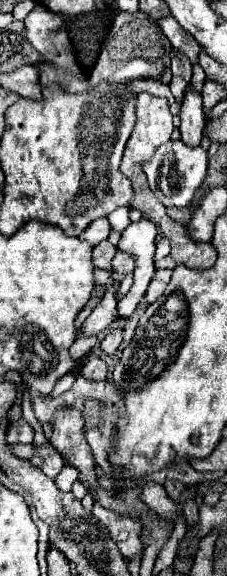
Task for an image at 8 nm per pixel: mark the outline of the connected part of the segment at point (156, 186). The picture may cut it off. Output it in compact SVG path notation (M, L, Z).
M169 140L163 146L159 146L155 158L151 162L147 162L147 166L143 166L143 170L147 174L153 194L159 198L161 204L185 208L191 204L195 192L199 190L199 186L205 180L207 152L201 146L191 148L191 146L183 144L181 140Z

